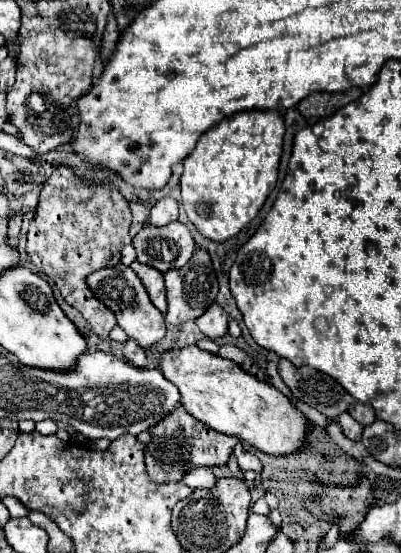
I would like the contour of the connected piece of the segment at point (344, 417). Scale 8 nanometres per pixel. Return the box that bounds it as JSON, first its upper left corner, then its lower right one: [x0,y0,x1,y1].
[338,413,362,441]

